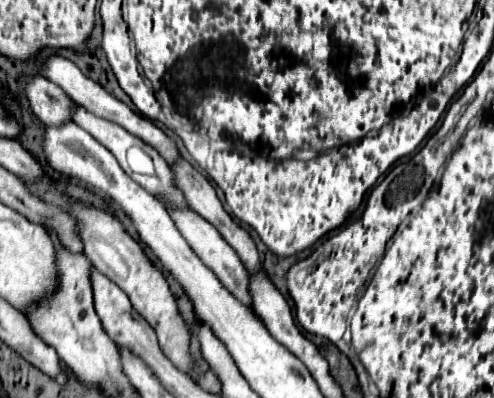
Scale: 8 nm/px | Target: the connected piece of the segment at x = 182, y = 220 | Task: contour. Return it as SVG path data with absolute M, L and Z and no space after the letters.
M170 210L172 220L176 222L180 234L186 238L186 242L190 244L190 248L200 256L200 260L216 274L216 278L224 284L224 288L228 288L234 298L238 298L242 304L246 304L252 310L252 300L248 300L248 270L244 268L240 256L230 248L230 244L226 244L226 240L220 236L220 232L206 222L202 216L198 216L192 210Z

